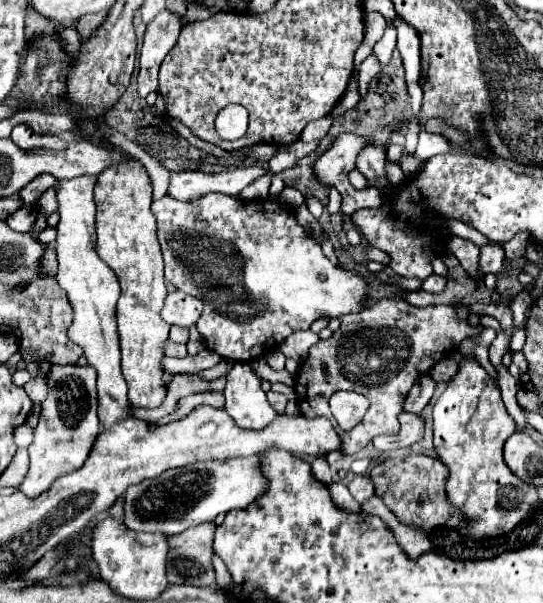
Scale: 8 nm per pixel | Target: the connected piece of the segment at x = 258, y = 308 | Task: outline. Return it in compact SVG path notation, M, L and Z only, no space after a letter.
M207 193L207 195L201 195L199 199L193 199L193 201L187 203L187 201L177 201L177 199L165 195L165 197L151 203L151 211L157 217L157 239L159 239L163 261L165 261L165 279L171 285L175 285L179 291L203 299L205 309L203 309L203 315L197 323L197 331L203 335L203 339L207 343L207 349L219 353L225 359L231 359L231 361L257 359L257 357L277 349L291 333L301 331L301 329L309 329L311 323L317 321L319 317L341 319L347 313L355 313L355 311L367 307L365 305L365 297L367 297L365 295L365 279L355 271L347 271L343 267L331 265L331 261L323 255L321 247L315 243L315 239L311 239L305 233L305 229L297 223L295 213L289 211L287 207L275 203L275 201L269 201L269 199L267 201L243 201L243 199L237 199L237 197L223 195L223 193Z

